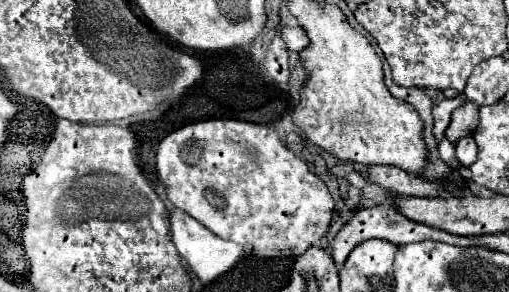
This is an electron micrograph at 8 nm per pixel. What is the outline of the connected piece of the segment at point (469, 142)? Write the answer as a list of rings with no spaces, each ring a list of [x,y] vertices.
[[[465,136],[461,138],[457,144],[455,144],[455,154],[457,154],[457,160],[467,168],[471,166],[475,160],[477,160],[477,144],[471,136]]]

